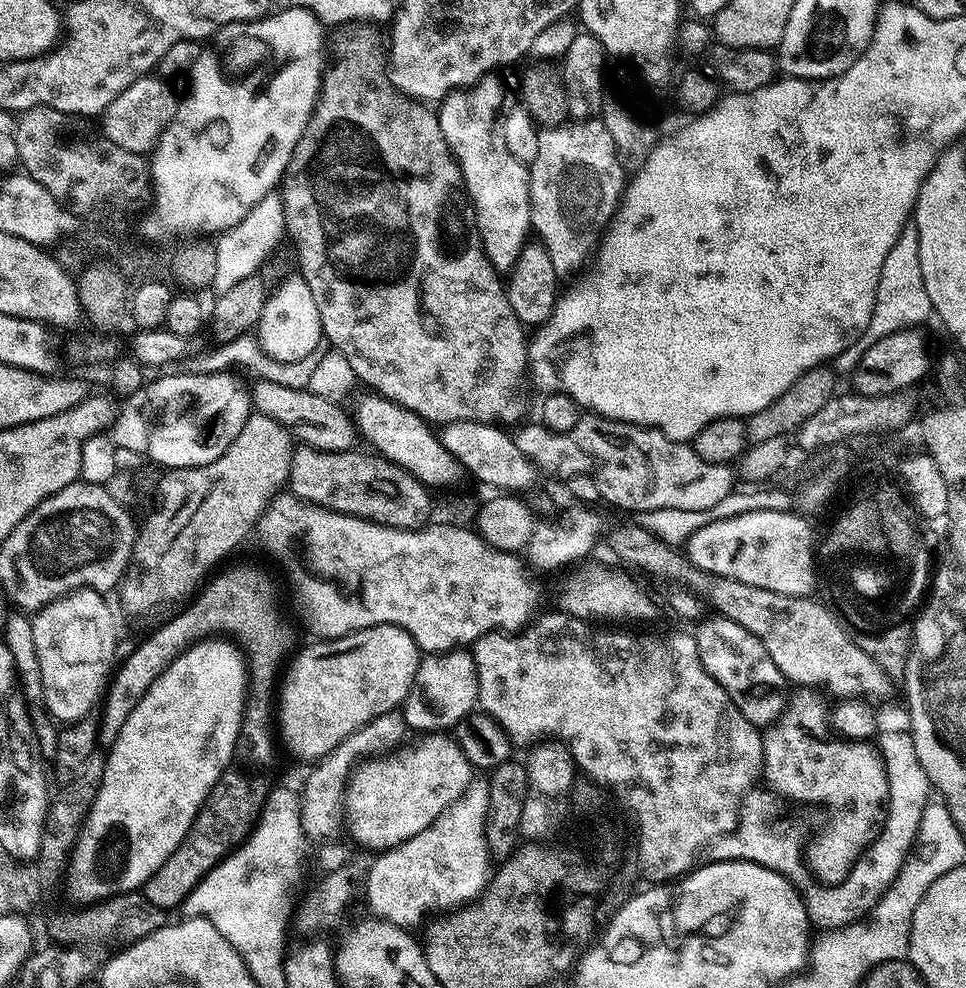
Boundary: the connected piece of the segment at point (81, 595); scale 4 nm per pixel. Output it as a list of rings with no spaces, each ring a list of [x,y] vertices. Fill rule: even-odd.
[[[80,589],[61,600],[53,600],[31,617],[34,650],[37,652],[44,687],[44,704],[48,714],[56,722],[71,722],[93,711],[101,703],[108,687],[118,655],[116,656],[116,616],[104,600],[107,599],[101,593],[92,589]]]

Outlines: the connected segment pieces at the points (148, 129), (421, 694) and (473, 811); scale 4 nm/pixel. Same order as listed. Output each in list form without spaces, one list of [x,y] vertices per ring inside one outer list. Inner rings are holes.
[[[149,74],[139,76],[133,84],[126,86],[126,90],[122,90],[122,94],[118,94],[118,98],[114,98],[114,102],[110,102],[110,106],[102,113],[104,134],[124,150],[151,153],[166,126],[174,118],[178,105],[178,95],[176,96],[175,90],[168,84],[171,83],[167,79]]]
[[[468,650],[428,654],[421,659],[402,711],[407,727],[416,734],[440,734],[455,729],[473,715],[478,704],[478,674]]]
[[[473,779],[463,795],[422,834],[381,851],[372,861],[362,895],[368,899],[372,911],[369,913],[375,919],[412,930],[415,924],[423,922],[427,912],[451,913],[472,904],[488,887],[494,871],[486,842],[489,806],[487,779]]]

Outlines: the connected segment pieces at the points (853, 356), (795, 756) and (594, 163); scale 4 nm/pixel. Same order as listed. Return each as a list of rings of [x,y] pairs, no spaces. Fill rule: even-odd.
[[[909,222],[898,234],[898,242],[890,246],[890,254],[886,254],[886,262],[882,262],[882,274],[878,278],[878,290],[874,298],[874,310],[870,314],[870,322],[866,330],[850,346],[842,349],[834,358],[837,373],[850,374],[856,364],[878,342],[878,338],[886,338],[895,332],[907,328],[919,329],[933,315],[934,309],[930,302],[930,294],[926,294],[926,286],[922,282],[922,262],[918,262],[918,230],[915,223]]]
[[[789,707],[784,715],[769,725],[764,737],[763,779],[781,798],[825,804],[828,821],[824,829],[806,846],[806,868],[819,883],[840,884],[848,877],[860,853],[868,847],[888,803],[888,775],[880,753],[862,740],[816,740],[812,727],[816,720]],[[789,796],[789,797],[788,797]]]
[[[589,118],[579,122],[561,124],[559,128],[540,128],[538,138],[538,158],[534,158],[528,169],[528,185],[530,186],[530,214],[532,215],[532,232],[537,236],[539,243],[544,245],[546,254],[550,254],[550,262],[554,262],[554,270],[557,277],[564,278],[571,272],[576,272],[588,260],[588,255],[597,251],[602,237],[609,224],[612,223],[620,206],[621,199],[626,187],[626,173],[620,164],[620,159],[614,146],[614,138],[610,138],[610,130],[606,130],[603,119]]]

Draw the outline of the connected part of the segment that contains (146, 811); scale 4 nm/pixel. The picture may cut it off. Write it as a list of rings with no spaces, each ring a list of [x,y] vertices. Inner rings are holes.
[[[228,638],[197,640],[181,656],[174,658],[174,662],[168,664],[167,670],[149,688],[144,689],[142,698],[134,706],[134,710],[130,710],[130,714],[126,718],[126,726],[122,726],[118,738],[107,749],[100,789],[96,792],[94,806],[90,806],[88,817],[84,819],[84,825],[80,828],[80,837],[76,840],[76,846],[72,849],[70,855],[68,868],[70,888],[78,899],[100,900],[102,902],[110,896],[135,893],[137,890],[143,889],[145,882],[174,854],[174,850],[178,849],[182,838],[186,838],[186,834],[190,830],[198,810],[206,802],[210,790],[218,783],[221,774],[229,771],[231,764],[228,763],[233,763],[238,734],[242,726],[242,718],[244,717],[244,703],[247,701],[248,662],[245,653]]]

